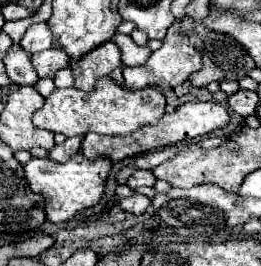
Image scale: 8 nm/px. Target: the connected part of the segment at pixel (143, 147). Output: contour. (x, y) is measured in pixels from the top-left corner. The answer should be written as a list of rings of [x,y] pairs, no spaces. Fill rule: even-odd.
[[[190,102],[190,104],[176,108],[176,112],[166,114],[156,126],[146,126],[130,136],[110,136],[108,138],[108,136],[98,136],[98,134],[86,134],[86,138],[82,142],[82,154],[86,156],[86,160],[106,156],[112,162],[120,162],[130,156],[138,156],[138,154],[144,154],[144,152],[150,152],[156,148],[166,148],[166,146],[172,146],[178,142],[186,142],[186,140],[210,134],[218,128],[224,128],[228,124],[228,120],[230,120],[230,114],[228,114],[226,106],[220,102]]]

